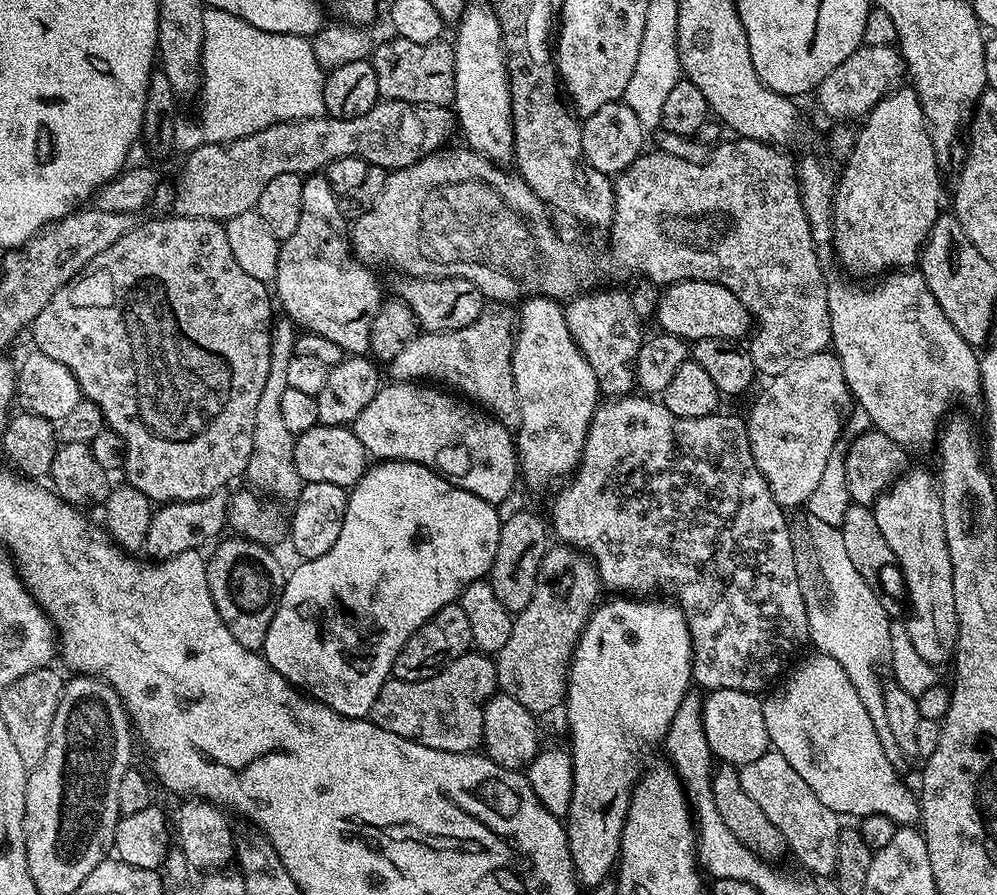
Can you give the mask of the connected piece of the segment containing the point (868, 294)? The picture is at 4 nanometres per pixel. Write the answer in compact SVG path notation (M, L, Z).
M893 270L877 279L873 288L855 288L851 279L843 279L828 280L831 347L840 357L842 374L846 374L853 401L858 408L860 404L875 431L886 434L886 438L905 450L924 448L937 439L946 417L953 411L952 403L961 400L972 408L981 407L977 349L968 344L966 338L954 330L950 318L942 314L942 306L938 306L934 294L930 294L930 286L926 286L926 278L919 270Z

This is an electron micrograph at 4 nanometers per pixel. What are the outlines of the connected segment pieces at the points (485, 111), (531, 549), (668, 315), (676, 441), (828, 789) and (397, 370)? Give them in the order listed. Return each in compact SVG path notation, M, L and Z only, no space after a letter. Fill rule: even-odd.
M469 3L461 14L452 44L454 54L454 120L464 131L463 143L487 160L504 166L513 159L516 139L512 129L512 91L504 58L502 30L491 3Z
M525 510L507 519L500 525L498 534L498 550L494 554L490 583L494 594L498 594L498 602L506 606L513 614L530 606L530 598L534 594L534 586L538 578L538 570L542 566L542 558L550 547L550 528L538 513Z
M679 280L677 284L667 285L663 289L654 320L660 323L658 326L660 332L680 336L686 342L706 338L740 342L750 332L750 317L746 306L742 306L742 302L738 302L738 298L733 292L726 290L726 286L709 280Z
M648 394L636 395L608 398L597 407L590 422L590 430L586 434L580 464L552 504L551 531L557 541L579 548L581 552L587 552L592 557L600 575L601 585L607 591L608 588L612 591L609 593L648 598L659 593L656 591L661 588L664 591L661 593L667 594L680 605L692 635L692 678L697 685L700 683L704 690L763 693L785 671L784 663L809 639L808 600L804 596L803 586L800 585L800 572L796 569L796 548L792 545L792 532L788 529L787 518L784 517L787 516L785 509L781 508L774 498L766 478L754 462L748 441L748 426L741 417L739 420L736 416L713 414L702 418L682 418L666 410L666 406L659 399Z
M813 655L806 657L792 673L789 671L763 697L771 747L802 774L802 782L818 794L818 802L830 806L841 817L886 815L897 826L915 825L920 819L917 793L904 785L903 778L896 773L897 765L886 758L878 730L874 730L874 722L854 683L834 658Z
M485 310L470 326L449 332L421 331L390 362L391 379L396 382L431 382L443 386L471 403L489 416L515 430L520 426L520 403L514 386L512 341L514 316L508 312Z

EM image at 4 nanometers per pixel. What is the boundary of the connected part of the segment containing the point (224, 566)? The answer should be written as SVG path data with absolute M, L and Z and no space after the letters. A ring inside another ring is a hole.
M221 539L215 545L217 548L212 557L207 557L210 594L226 630L230 630L246 650L260 652L266 642L266 630L270 630L270 622L274 622L274 614L284 593L286 568L284 572L271 547L254 540L232 539L236 540Z

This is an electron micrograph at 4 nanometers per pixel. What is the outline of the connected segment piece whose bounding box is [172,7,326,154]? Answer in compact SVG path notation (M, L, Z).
M205 7L202 14L204 53L200 63L200 120L177 119L173 149L193 152L202 143L225 144L266 126L325 115L326 69L314 58L309 37L258 30L226 10Z

